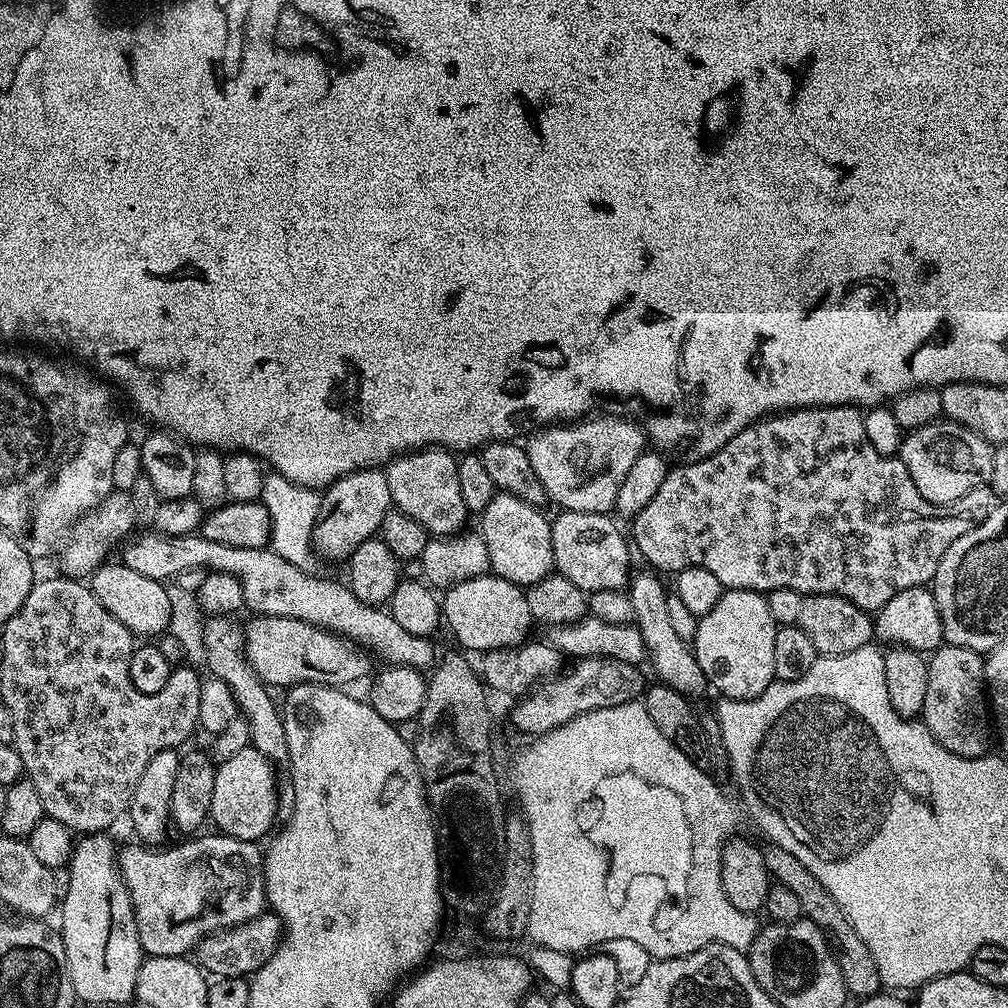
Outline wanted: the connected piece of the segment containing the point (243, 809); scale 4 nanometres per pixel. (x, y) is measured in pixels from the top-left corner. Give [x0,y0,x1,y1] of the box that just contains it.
[210,746,280,841]

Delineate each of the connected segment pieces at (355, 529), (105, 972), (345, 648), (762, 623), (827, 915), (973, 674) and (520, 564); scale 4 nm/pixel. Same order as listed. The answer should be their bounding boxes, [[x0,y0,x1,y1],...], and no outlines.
[[312,467,393,561],[58,832,146,1002],[243,616,373,690],[690,588,777,700],[763,846,882,997],[922,642,994,758],[478,491,556,586]]

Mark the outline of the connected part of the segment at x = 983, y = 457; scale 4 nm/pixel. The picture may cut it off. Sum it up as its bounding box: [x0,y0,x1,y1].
[898,418,993,504]

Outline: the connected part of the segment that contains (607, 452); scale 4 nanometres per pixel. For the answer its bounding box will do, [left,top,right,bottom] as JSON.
[526,415,646,513]

